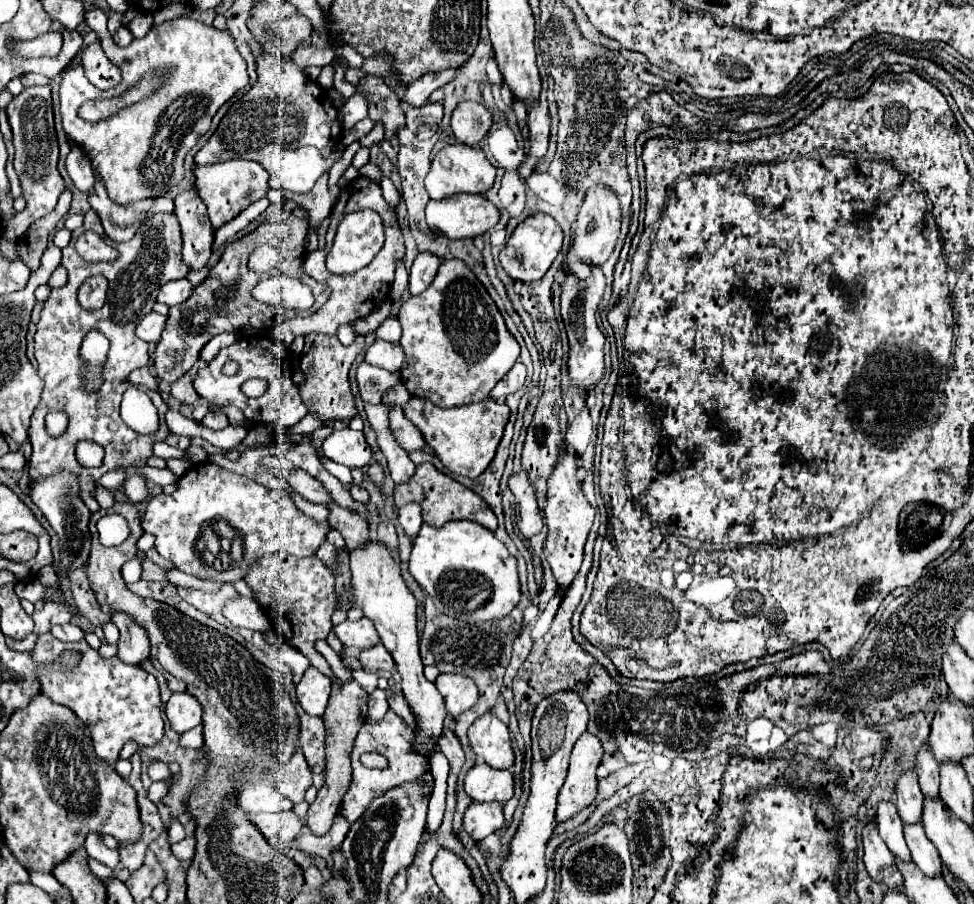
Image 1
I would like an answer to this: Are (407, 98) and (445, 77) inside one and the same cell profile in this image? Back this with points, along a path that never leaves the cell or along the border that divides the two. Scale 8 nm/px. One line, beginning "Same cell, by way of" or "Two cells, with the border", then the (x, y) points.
Same cell, by way of (429, 85)

